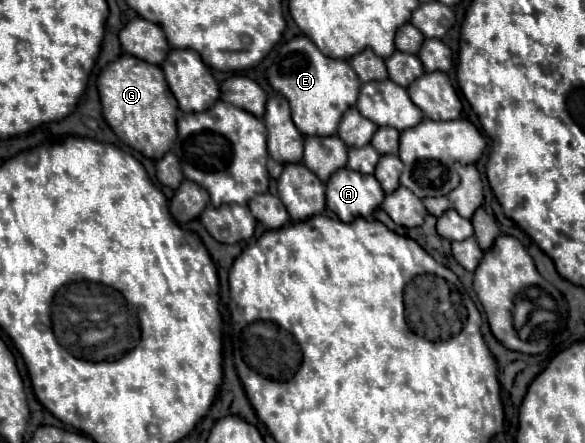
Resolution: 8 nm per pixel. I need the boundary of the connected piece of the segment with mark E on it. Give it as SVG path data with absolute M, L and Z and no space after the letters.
M296 36L280 48L278 60L268 68L268 82L276 92L286 96L292 108L292 120L304 136L330 136L330 132L338 132L338 120L342 118L342 112L346 112L346 108L352 108L356 104L362 84L350 62L324 56L306 36Z

